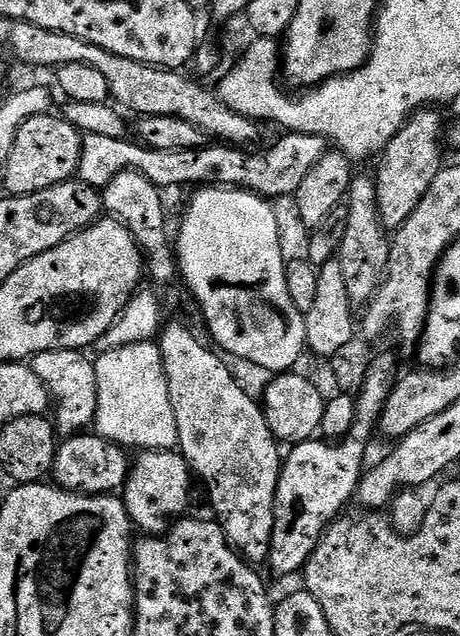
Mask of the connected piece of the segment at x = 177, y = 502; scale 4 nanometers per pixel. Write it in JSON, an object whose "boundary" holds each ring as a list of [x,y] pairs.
{"boundary":[[[146,450],[133,461],[133,485],[122,490],[121,500],[131,516],[131,524],[136,530],[147,535],[166,534],[173,519],[184,516],[191,505],[191,481],[193,474],[187,466],[183,454],[172,450]]]}

